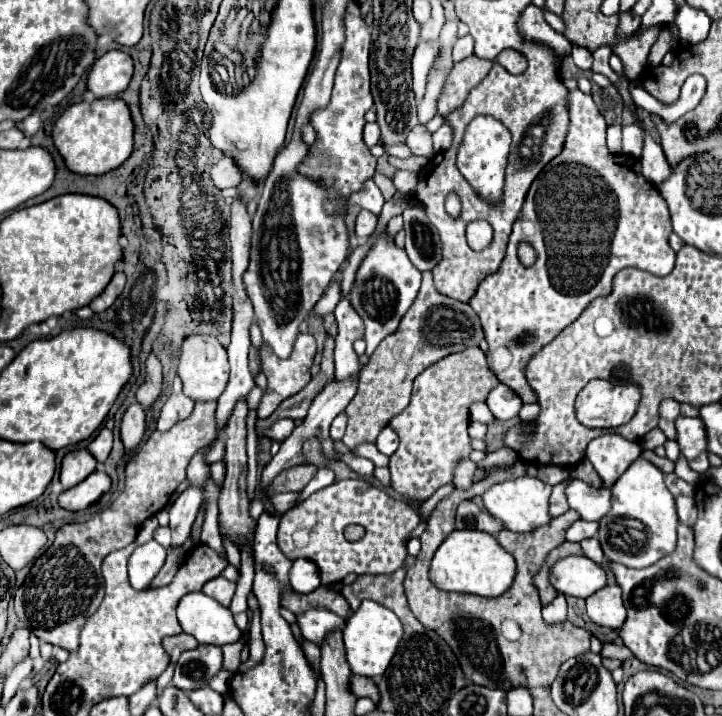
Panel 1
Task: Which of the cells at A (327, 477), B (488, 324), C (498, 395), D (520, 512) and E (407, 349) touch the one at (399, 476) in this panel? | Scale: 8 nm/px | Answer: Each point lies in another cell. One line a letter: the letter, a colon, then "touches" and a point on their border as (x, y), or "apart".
A: apart
B: touches (493, 372)
C: touches (491, 390)
D: apart
E: touches (422, 371)

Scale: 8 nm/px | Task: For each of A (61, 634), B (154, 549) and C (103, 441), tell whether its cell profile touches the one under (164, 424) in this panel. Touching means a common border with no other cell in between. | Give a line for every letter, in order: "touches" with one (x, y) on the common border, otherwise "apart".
A: touches (177, 422)
B: apart
C: apart

